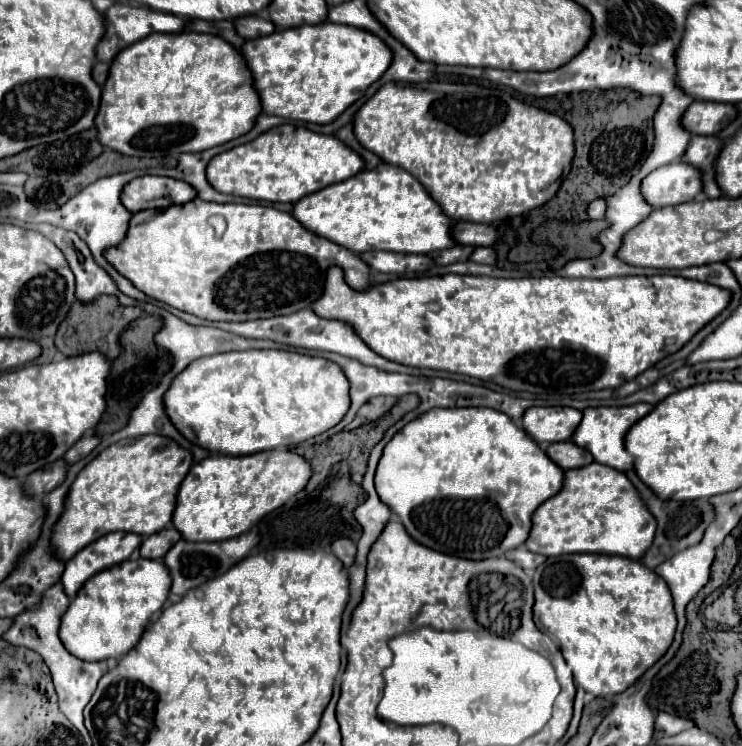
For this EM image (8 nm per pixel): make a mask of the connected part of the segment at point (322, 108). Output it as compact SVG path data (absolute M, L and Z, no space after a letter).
M329 21L249 39L241 51L261 93L263 113L319 125L335 121L391 65L391 49L377 35Z

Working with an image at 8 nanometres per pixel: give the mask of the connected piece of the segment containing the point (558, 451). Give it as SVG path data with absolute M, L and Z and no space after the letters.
M561 441L561 443L551 443L547 449L547 455L561 467L561 469L577 469L593 463L593 455L589 451L583 451L571 441Z

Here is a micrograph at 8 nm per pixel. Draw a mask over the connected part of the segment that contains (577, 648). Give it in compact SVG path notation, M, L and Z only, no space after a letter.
M573 553L549 557L533 575L535 623L559 643L575 681L591 695L623 693L673 643L677 617L663 577L635 559Z

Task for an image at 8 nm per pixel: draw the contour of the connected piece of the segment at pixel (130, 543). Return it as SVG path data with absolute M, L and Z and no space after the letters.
M117 531L117 533L103 535L95 543L89 543L83 551L73 555L65 565L61 583L67 591L67 595L71 595L71 599L73 599L89 577L93 577L95 573L99 573L111 565L117 565L117 563L129 559L141 541L143 541L141 535Z

